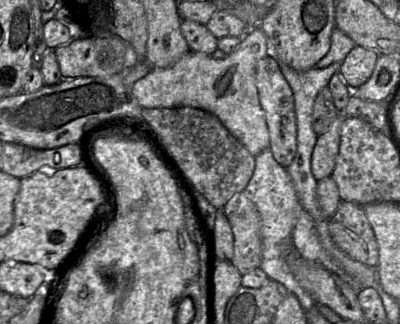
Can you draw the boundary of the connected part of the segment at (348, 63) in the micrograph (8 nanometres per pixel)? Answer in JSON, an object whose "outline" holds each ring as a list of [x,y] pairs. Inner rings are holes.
{"outline":[[[355,45],[339,64],[338,73],[350,89],[357,89],[372,75],[378,56],[372,49]]]}

